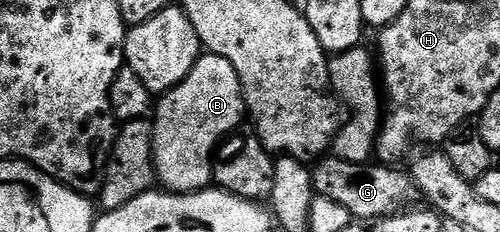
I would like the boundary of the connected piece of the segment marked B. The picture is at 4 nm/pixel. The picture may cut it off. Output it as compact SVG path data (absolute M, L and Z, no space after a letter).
M210 52L200 53L189 76L162 95L158 102L151 135L151 156L158 185L172 194L208 189L213 182L211 153L215 145L223 134L237 129L247 114L241 80L233 64Z

